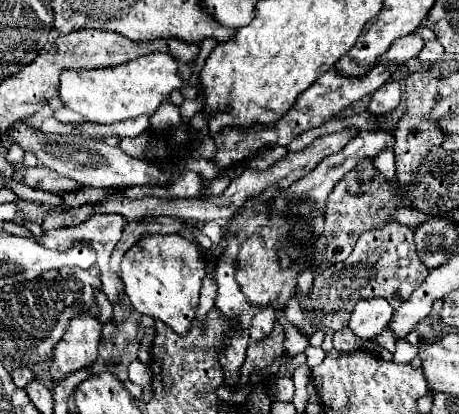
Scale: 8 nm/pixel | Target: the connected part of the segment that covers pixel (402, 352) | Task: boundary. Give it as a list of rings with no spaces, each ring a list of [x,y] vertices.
[[[437,335],[432,338],[425,339],[420,341],[418,345],[412,345],[412,343],[408,343],[408,339],[406,339],[406,337],[404,337],[404,339],[400,339],[400,341],[396,341],[394,361],[398,361],[398,363],[410,363],[410,361],[412,361],[412,359],[418,355],[418,351],[420,351],[421,348],[427,347],[441,337],[443,337],[443,335]]]

